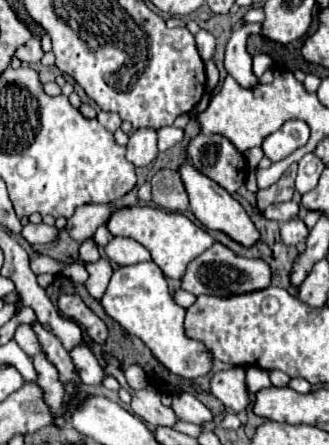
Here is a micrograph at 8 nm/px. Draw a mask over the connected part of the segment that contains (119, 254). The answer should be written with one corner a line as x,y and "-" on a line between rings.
114,237
106,247
104,255
114,263
114,265
136,265
142,261
150,261
150,251
136,243
134,239
126,237

